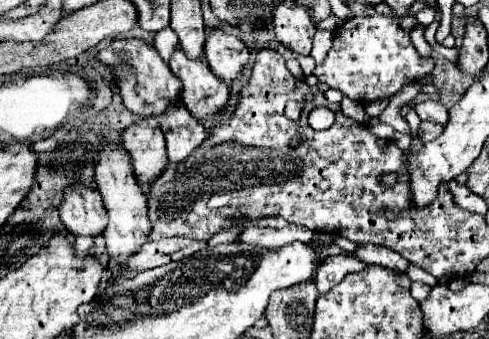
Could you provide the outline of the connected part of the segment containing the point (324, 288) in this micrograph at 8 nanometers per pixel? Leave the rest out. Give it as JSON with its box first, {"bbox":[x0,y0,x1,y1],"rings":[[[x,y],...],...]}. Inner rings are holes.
{"bbox":[313,254,365,294],"rings":[[[351,254],[329,256],[327,262],[323,262],[323,266],[317,270],[317,274],[313,278],[319,294],[327,294],[333,286],[337,286],[343,280],[343,276],[347,276],[351,272],[359,272],[359,270],[363,270],[363,266],[365,264],[359,262]]]}

